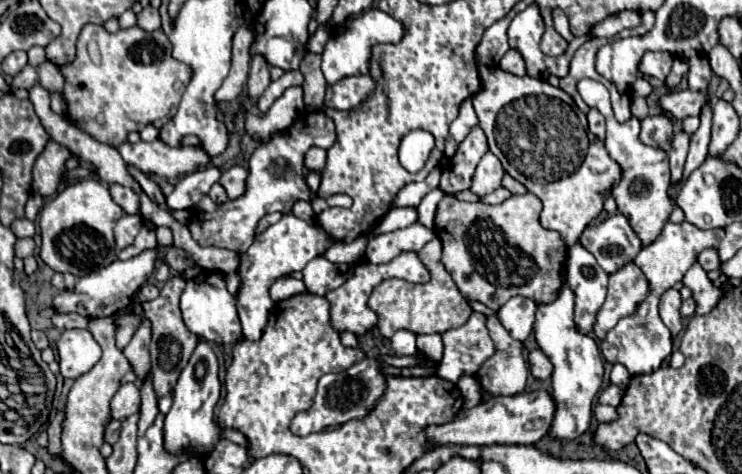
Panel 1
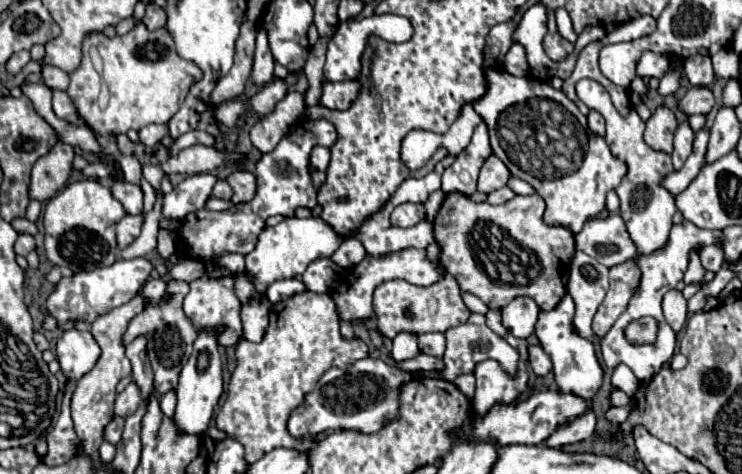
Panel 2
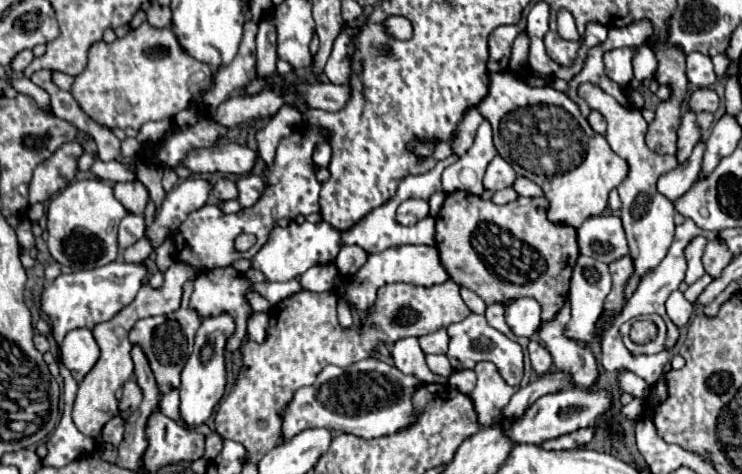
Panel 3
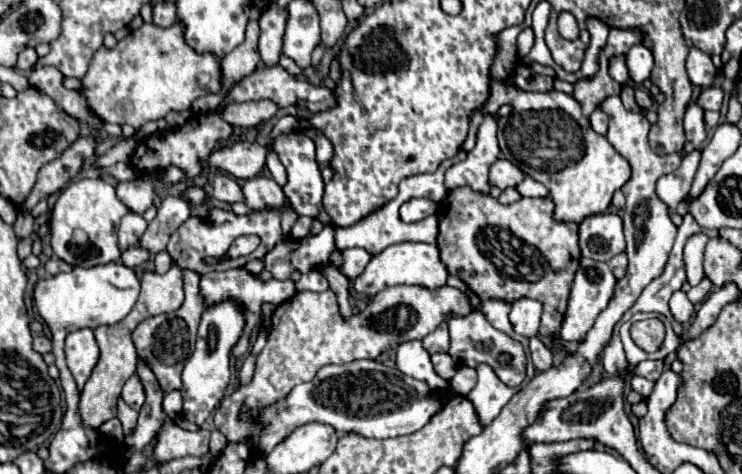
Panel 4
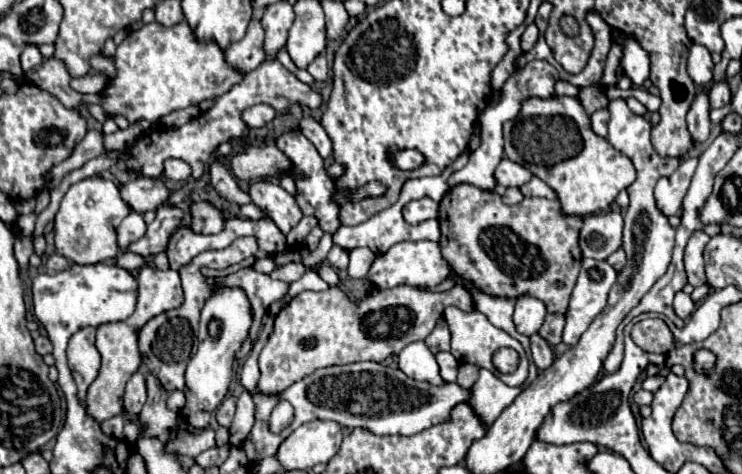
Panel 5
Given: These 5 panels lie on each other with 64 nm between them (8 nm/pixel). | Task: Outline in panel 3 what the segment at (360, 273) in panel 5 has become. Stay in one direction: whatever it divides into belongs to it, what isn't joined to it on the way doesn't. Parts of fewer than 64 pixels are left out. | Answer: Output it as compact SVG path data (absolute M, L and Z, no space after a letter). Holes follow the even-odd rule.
M342 246L334 264L342 276L354 276L368 260L368 254L360 246Z

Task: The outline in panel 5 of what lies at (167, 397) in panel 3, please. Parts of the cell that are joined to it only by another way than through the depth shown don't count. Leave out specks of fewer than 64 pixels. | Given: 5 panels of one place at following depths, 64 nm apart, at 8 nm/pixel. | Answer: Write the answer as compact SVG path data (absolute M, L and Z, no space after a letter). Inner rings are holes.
M174 390L170 396L168 396L168 408L174 410L174 412L180 412L186 404L186 396L182 390Z

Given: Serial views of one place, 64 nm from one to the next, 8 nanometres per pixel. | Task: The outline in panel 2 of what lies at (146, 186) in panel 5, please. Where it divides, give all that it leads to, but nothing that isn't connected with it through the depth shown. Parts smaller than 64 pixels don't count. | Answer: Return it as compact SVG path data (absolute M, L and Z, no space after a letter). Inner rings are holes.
M116 180L112 184L112 196L124 206L128 214L142 214L144 206L144 192L140 186L130 184L126 180Z

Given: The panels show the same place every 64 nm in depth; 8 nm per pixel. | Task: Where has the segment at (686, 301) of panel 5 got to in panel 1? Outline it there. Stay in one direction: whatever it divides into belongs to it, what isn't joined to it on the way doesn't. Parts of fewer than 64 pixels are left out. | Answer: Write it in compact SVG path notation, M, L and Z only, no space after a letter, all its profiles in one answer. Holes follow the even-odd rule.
M670 288L664 292L664 296L660 298L660 318L662 322L670 328L672 336L676 336L682 330L682 316L680 316L680 308L682 308L682 298L680 292Z

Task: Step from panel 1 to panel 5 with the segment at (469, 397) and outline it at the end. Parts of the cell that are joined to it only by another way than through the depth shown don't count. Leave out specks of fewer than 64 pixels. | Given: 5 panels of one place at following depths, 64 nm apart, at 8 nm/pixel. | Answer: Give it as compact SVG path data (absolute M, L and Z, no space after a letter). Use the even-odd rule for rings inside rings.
M460 364L460 372L458 372L458 384L462 388L472 388L474 382L478 380L478 372L480 368L476 364Z

